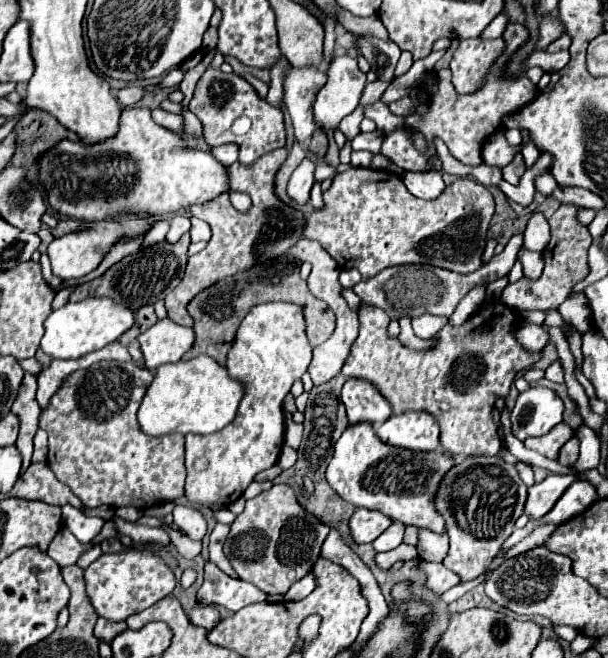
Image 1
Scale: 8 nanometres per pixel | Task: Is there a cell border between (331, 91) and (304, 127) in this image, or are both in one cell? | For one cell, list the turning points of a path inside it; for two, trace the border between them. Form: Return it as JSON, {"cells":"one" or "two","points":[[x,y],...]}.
{"cells":"two","points":[[319,127],[317,126],[315,121],[313,107],[317,93],[321,90],[321,87],[323,87],[323,85],[326,83],[325,66]]}

